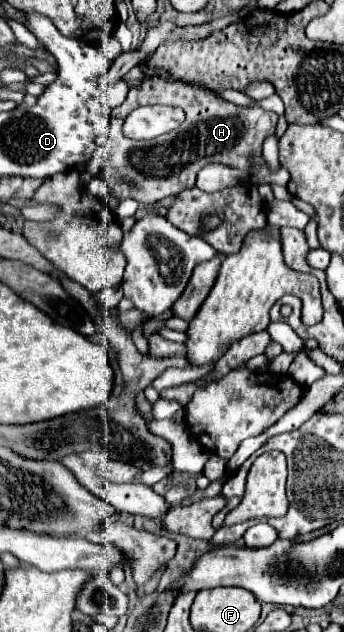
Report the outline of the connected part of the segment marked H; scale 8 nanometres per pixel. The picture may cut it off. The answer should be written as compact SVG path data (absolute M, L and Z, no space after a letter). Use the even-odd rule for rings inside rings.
M146 76L140 88L130 88L126 100L112 110L110 116L110 140L100 146L86 170L94 178L102 178L108 182L110 192L116 200L134 198L140 204L154 204L170 194L178 194L182 190L194 188L196 174L208 162L222 162L226 166L234 166L246 174L252 174L252 158L262 156L262 144L276 130L278 116L274 112L266 112L262 108L242 108L228 100L222 100L210 88L202 88L200 84L184 84L184 80L168 82L158 76ZM144 104L168 104L180 106L186 112L186 120L180 128L162 134L154 140L130 140L130 144L116 144L118 134L122 130L124 118L130 110ZM126 180L136 180L138 188L126 184Z

